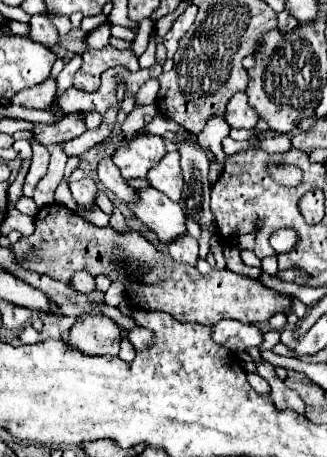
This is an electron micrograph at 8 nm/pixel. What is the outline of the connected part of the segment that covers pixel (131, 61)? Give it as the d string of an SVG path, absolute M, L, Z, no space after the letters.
M106 46L106 48L100 48L100 50L86 50L82 54L82 58L84 58L84 64L74 76L74 86L78 90L84 90L84 92L94 92L101 84L102 72L112 68L112 66L124 64L132 72L140 70L138 58L130 50L120 52L112 46Z

